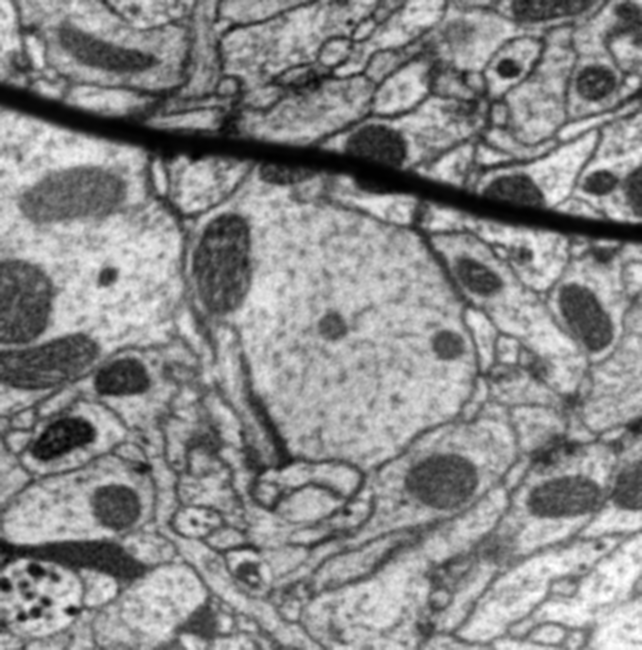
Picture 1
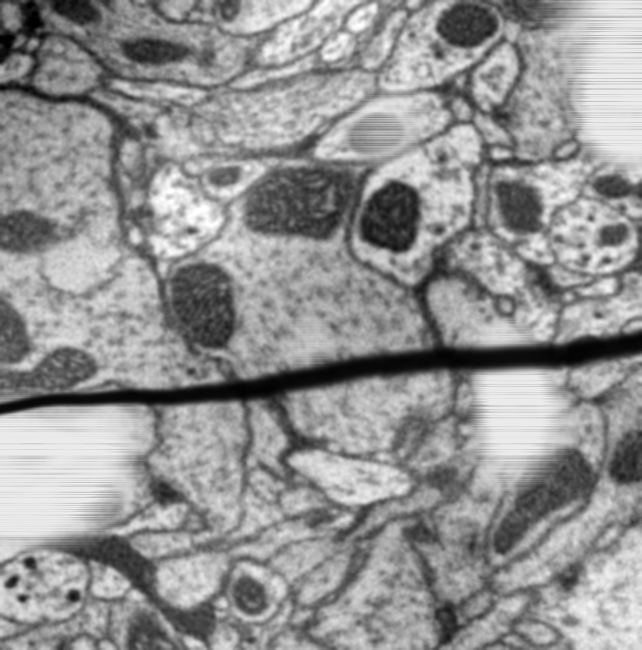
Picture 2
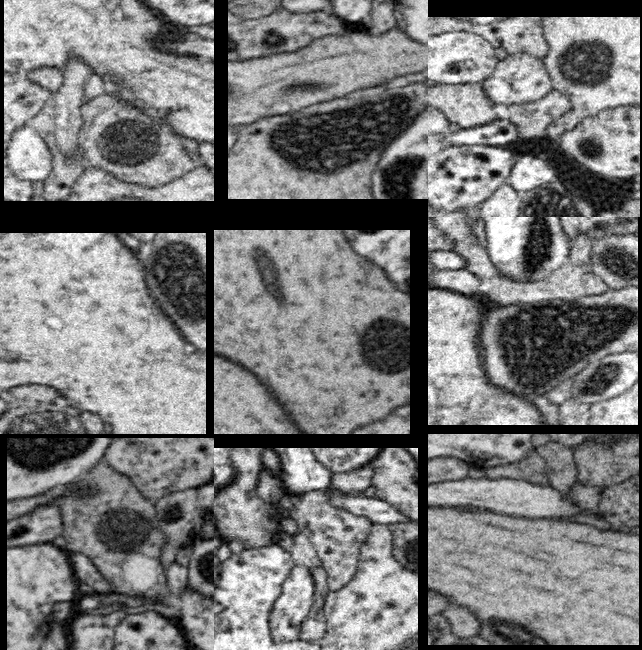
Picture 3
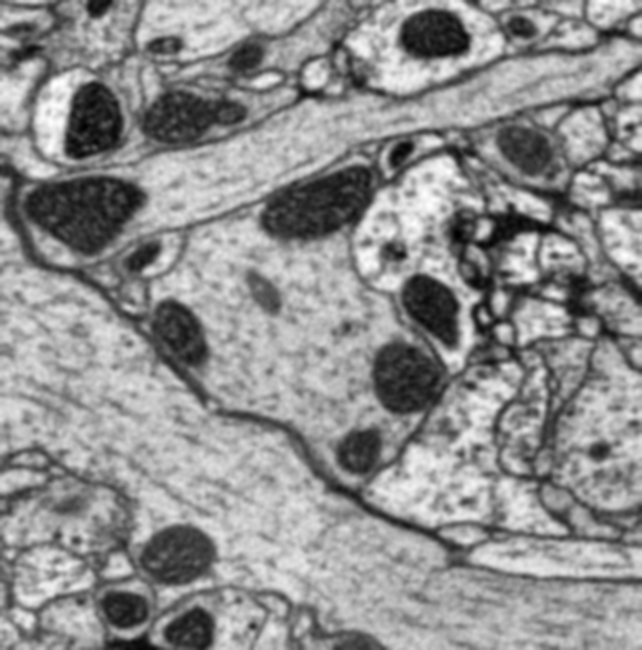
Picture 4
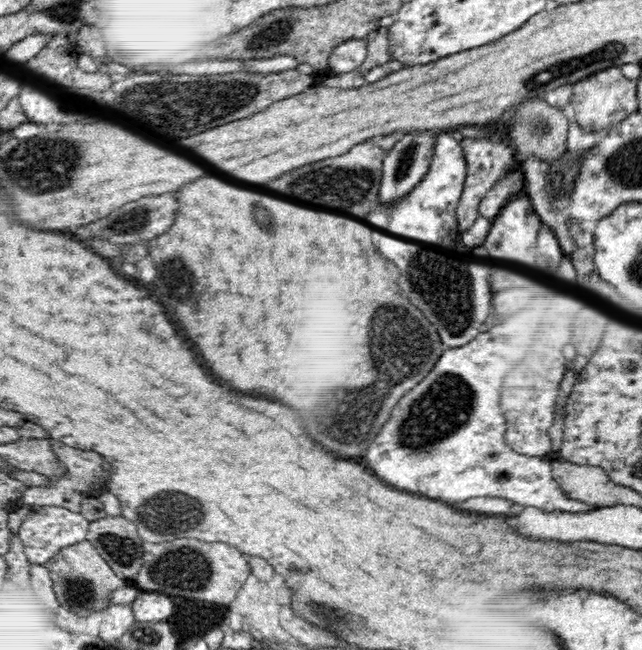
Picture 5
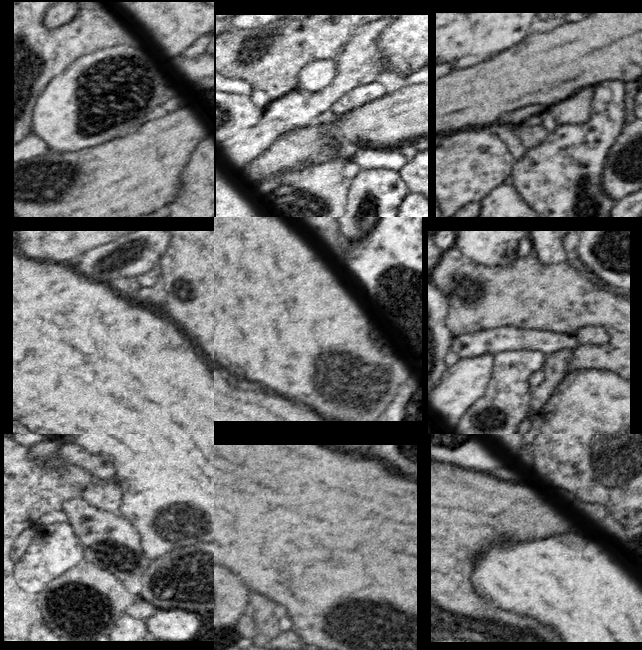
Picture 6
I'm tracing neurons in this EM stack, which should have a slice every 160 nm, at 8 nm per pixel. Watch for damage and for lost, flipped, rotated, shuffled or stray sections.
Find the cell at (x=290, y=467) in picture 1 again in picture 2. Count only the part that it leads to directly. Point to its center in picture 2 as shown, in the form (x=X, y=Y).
(x=350, y=482)

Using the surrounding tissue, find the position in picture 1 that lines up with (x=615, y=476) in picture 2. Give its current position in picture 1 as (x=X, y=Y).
(x=618, y=499)

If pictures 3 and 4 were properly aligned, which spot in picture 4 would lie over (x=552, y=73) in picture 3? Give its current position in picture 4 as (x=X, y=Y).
(x=149, y=569)

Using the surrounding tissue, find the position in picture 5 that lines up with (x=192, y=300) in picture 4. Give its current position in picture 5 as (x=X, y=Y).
(x=211, y=259)

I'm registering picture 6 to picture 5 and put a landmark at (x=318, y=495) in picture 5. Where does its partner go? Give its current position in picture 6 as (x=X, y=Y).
(x=326, y=504)

